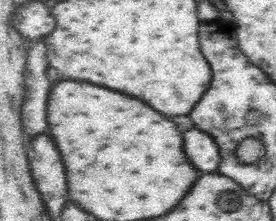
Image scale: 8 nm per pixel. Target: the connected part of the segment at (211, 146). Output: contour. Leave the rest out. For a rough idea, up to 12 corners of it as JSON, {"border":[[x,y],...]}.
{"border":[[194,127],[186,145],[204,171],[220,167],[222,153],[212,133]]}

